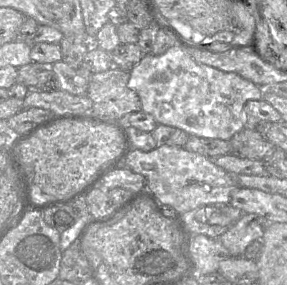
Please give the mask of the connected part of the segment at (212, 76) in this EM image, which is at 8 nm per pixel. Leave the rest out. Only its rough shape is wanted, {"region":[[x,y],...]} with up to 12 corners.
{"region":[[177,43],[128,87],[157,124],[230,140],[257,84]]}

